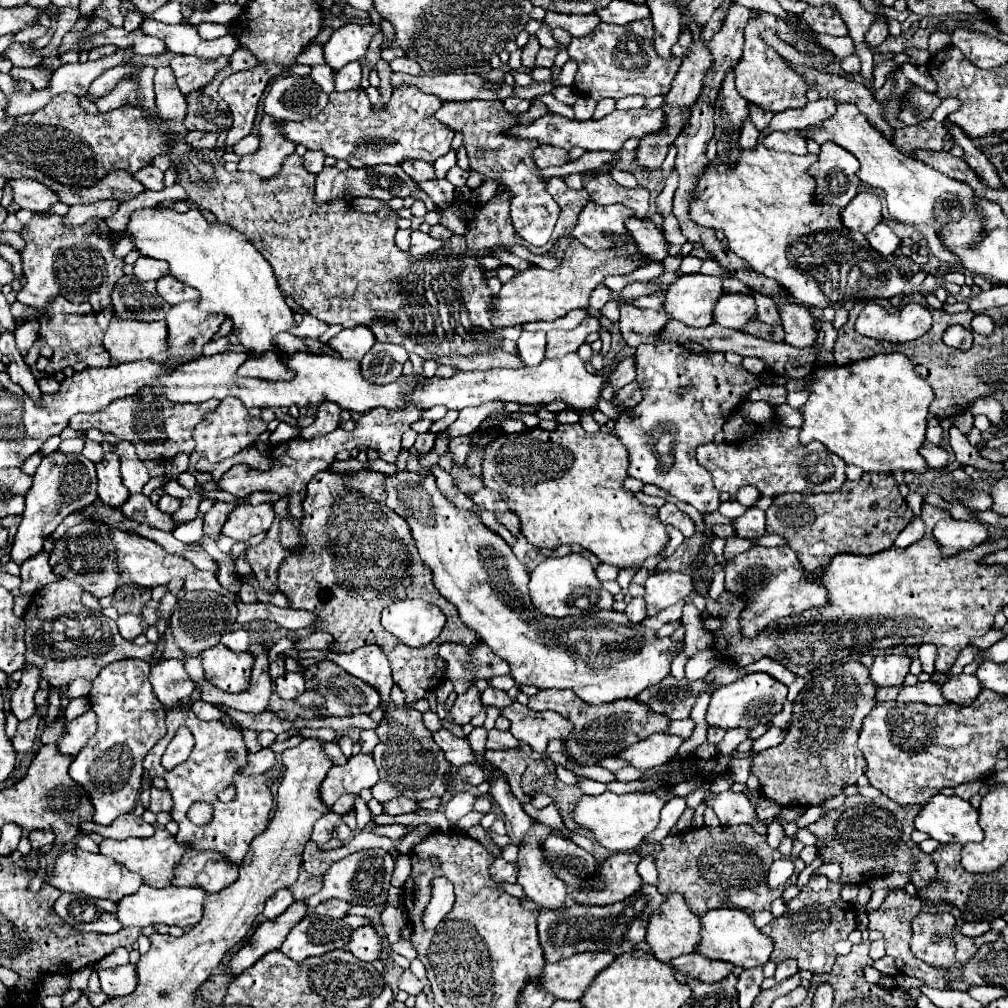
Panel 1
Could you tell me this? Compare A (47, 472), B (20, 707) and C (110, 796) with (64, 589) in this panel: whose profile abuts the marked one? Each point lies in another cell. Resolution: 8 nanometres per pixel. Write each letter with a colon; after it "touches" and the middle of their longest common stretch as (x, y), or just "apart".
A: apart
B: touches (35, 668)
C: touches (118, 660)

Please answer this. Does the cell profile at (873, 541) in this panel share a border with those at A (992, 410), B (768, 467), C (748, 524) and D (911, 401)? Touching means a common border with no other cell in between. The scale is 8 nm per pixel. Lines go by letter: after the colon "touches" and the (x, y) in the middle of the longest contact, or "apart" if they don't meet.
A: apart
B: touches (811, 494)
C: touches (765, 523)
D: touches (878, 471)

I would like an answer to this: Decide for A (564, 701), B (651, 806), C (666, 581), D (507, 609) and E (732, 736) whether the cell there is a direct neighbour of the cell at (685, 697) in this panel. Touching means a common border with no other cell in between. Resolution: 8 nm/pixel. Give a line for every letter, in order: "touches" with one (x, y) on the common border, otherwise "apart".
A: touches (651, 710)
B: apart
C: apart
D: touches (651, 685)
E: apart

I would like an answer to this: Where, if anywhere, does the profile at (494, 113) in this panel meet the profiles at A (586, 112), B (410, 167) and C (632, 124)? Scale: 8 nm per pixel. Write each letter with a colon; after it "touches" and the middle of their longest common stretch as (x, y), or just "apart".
A: apart
B: apart
C: touches (525, 123)

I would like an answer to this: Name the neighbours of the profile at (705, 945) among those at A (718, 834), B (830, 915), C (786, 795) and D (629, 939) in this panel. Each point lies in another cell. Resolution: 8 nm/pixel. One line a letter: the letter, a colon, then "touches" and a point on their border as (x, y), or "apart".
A: touches (725, 907)
B: touches (771, 941)
C: apart
D: apart

